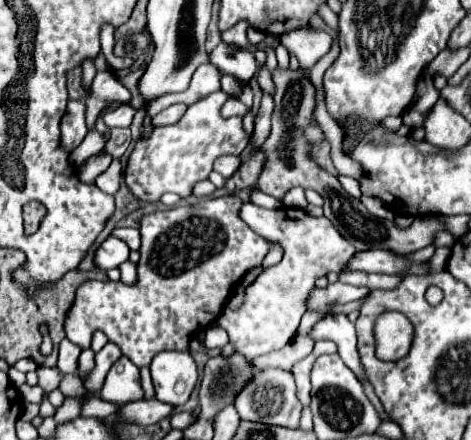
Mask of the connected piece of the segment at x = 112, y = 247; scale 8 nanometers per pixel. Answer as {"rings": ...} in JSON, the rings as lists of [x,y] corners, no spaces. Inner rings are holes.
{"rings":[[[109,236],[95,252],[95,264],[103,270],[117,268],[125,260],[129,260],[129,246],[115,236]]]}

